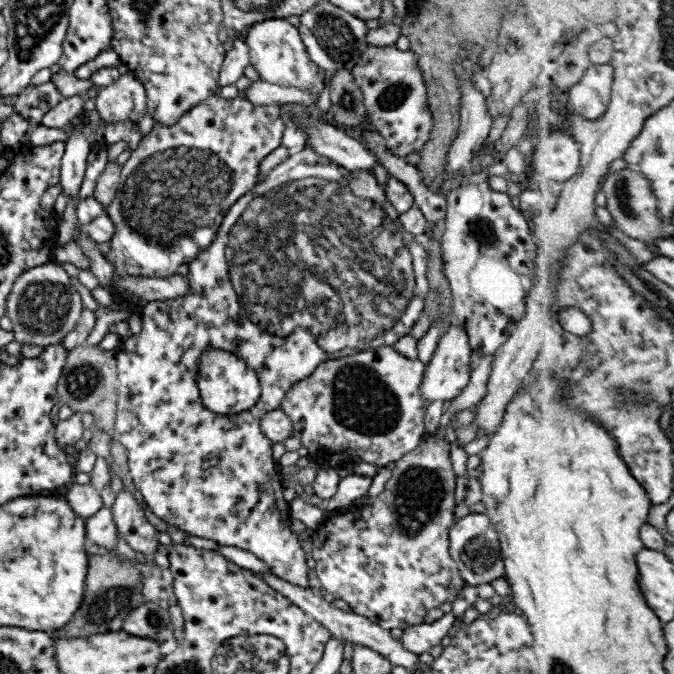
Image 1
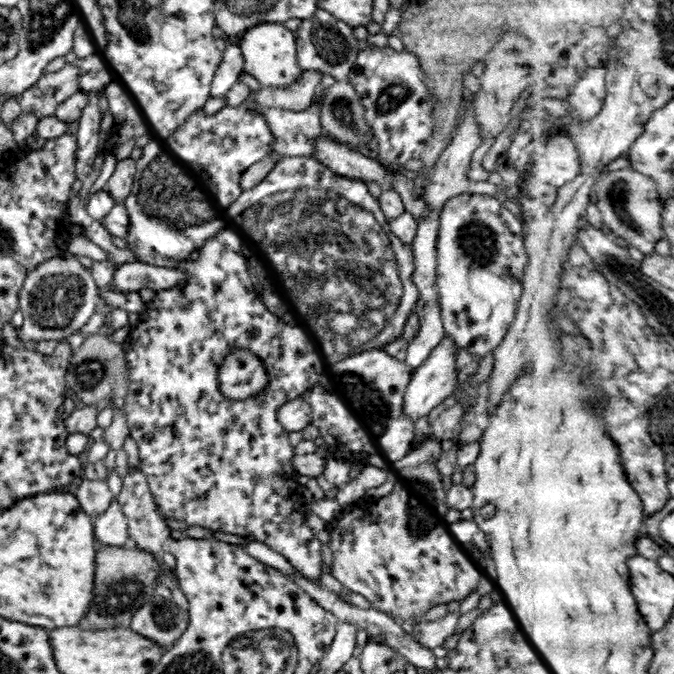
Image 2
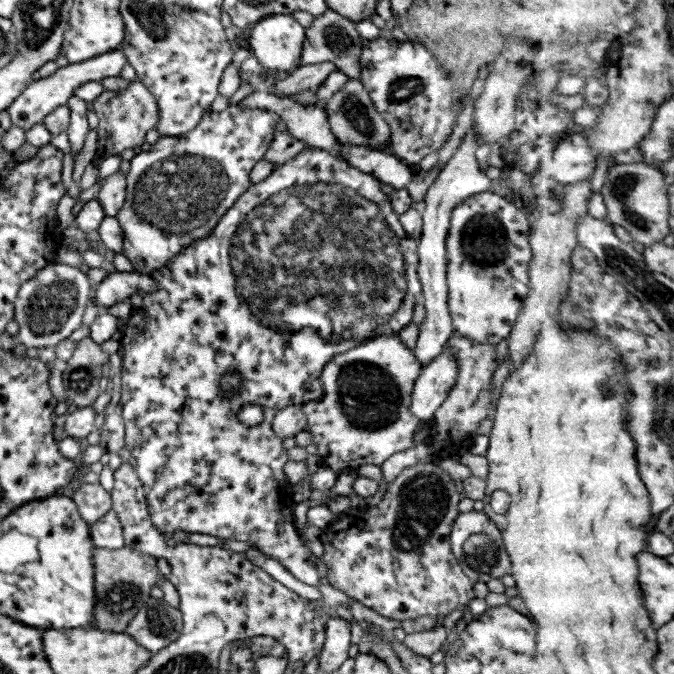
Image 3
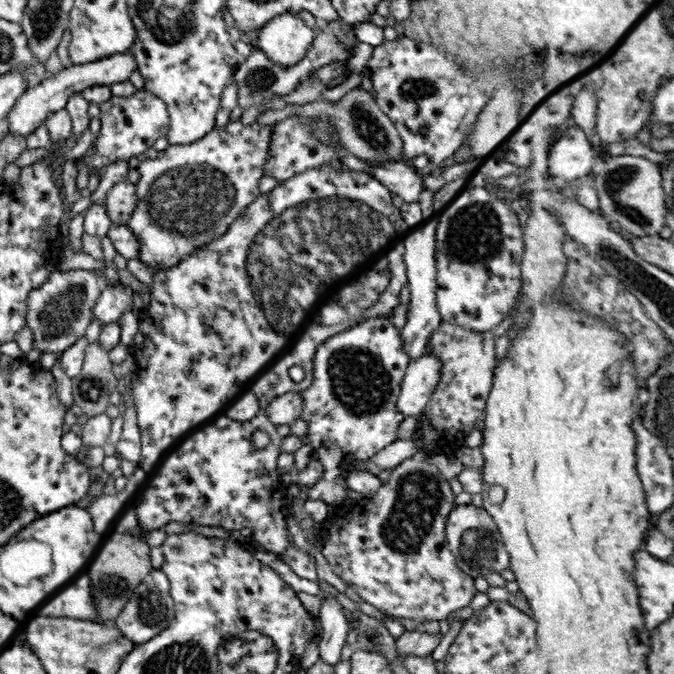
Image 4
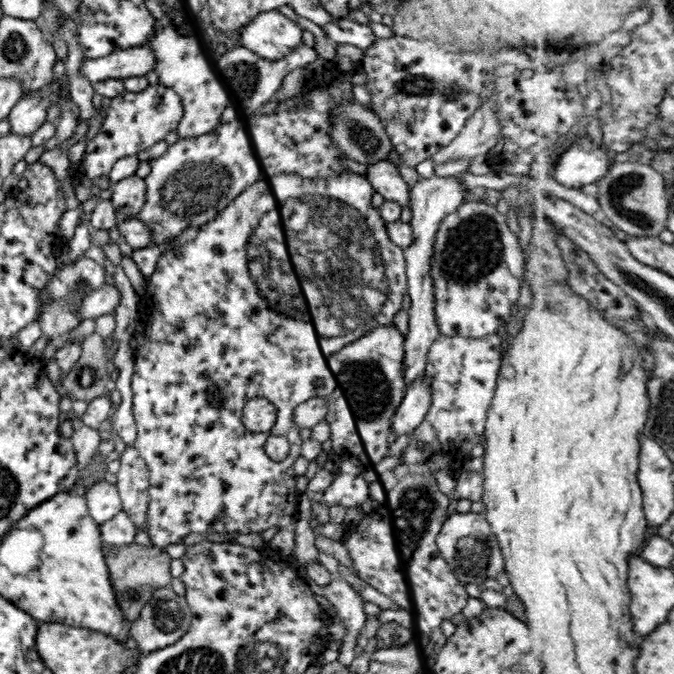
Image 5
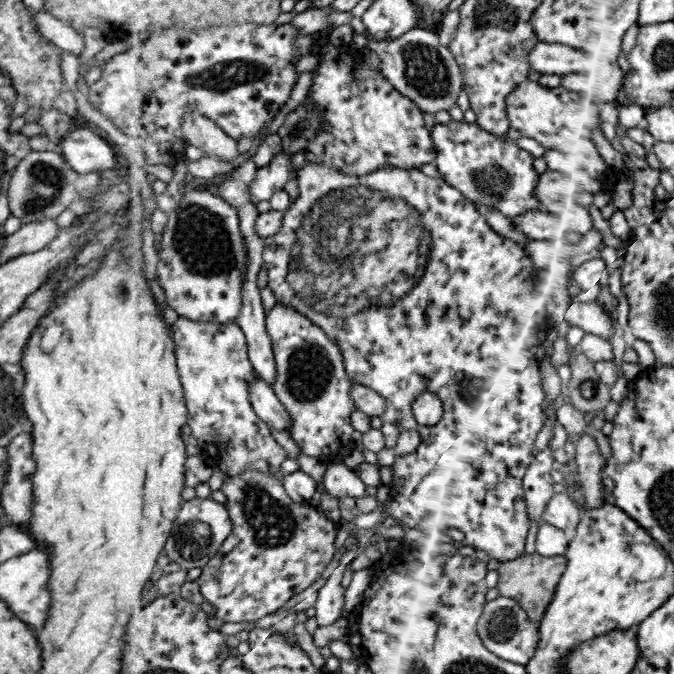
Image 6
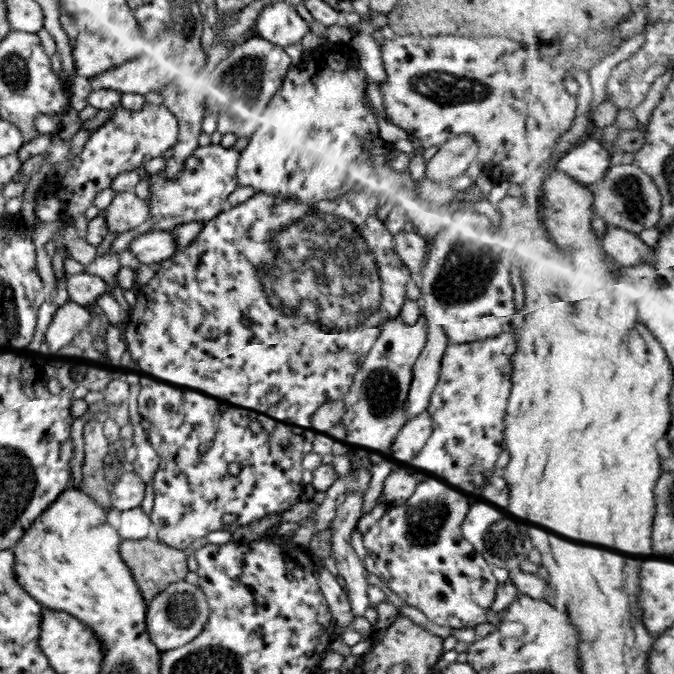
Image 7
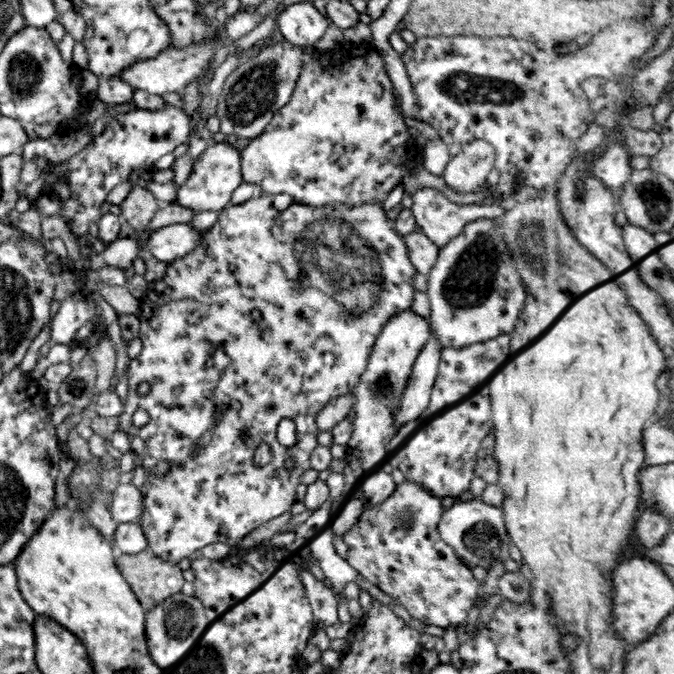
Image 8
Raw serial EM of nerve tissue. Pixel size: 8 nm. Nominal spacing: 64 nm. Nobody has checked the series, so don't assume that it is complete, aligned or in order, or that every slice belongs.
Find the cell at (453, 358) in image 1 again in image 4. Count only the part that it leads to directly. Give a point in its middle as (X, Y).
(421, 379)

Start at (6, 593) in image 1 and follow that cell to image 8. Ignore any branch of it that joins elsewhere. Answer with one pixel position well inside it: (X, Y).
(69, 573)

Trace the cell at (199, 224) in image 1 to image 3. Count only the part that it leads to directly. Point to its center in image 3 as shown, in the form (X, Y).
(176, 191)

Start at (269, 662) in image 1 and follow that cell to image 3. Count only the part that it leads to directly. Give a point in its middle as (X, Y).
(243, 641)

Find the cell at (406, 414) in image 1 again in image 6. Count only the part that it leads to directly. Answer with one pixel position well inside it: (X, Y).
(311, 381)

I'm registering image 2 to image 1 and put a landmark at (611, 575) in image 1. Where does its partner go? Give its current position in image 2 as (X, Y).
(602, 582)

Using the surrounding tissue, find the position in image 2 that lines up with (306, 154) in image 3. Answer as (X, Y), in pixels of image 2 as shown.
(296, 162)

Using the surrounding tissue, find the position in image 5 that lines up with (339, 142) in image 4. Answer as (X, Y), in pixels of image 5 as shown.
(320, 139)

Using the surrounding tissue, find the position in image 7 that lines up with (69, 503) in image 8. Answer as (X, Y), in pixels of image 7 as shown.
(78, 488)

